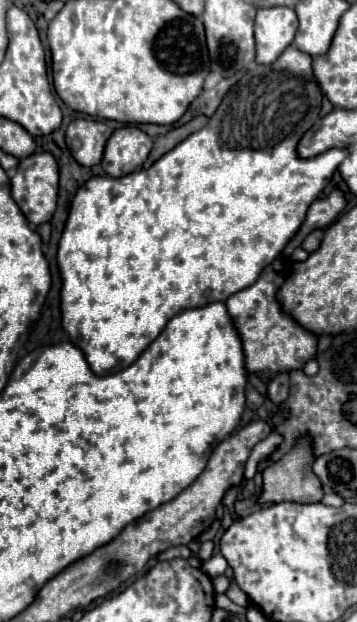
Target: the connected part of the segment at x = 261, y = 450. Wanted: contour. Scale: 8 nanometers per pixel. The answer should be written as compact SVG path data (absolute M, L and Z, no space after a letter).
M270 433L264 440L260 441L251 451L249 459L245 464L244 477L253 479L257 473L258 463L266 459L281 444L283 437L279 433Z

